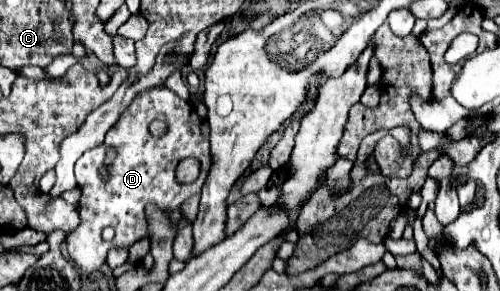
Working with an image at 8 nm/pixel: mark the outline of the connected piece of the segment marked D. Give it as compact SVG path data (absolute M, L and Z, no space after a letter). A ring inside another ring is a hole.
M153 87L153 89L147 89L145 93L139 93L135 97L135 101L125 109L125 113L121 113L117 125L113 125L113 129L109 129L103 145L99 145L97 149L89 149L81 157L81 161L77 161L77 183L79 183L79 189L81 189L81 201L79 201L81 223L75 231L71 231L67 235L67 249L69 249L69 255L75 261L75 265L83 273L93 273L93 271L101 269L101 265L107 259L107 251L111 247L131 247L135 241L147 237L147 221L145 221L145 205L147 203L157 203L163 211L167 211L167 215L171 217L173 227L175 227L175 223L181 219L179 205L185 201L185 197L201 193L201 185L203 185L203 181L209 173L209 167L211 167L211 151L209 151L209 125L207 125L207 121L201 119L195 113L195 109L189 107L187 101L179 99L167 87ZM155 119L161 119L169 125L169 131L161 139L153 137L151 131L149 131L149 125ZM109 149L115 149L115 159L111 163L111 179L103 181L101 175L99 175L99 167L103 163L101 155L107 155ZM185 157L197 157L201 161L201 173L193 183L181 185L175 179L175 167ZM105 227L115 229L115 237L111 241L105 241L101 237L101 231Z

